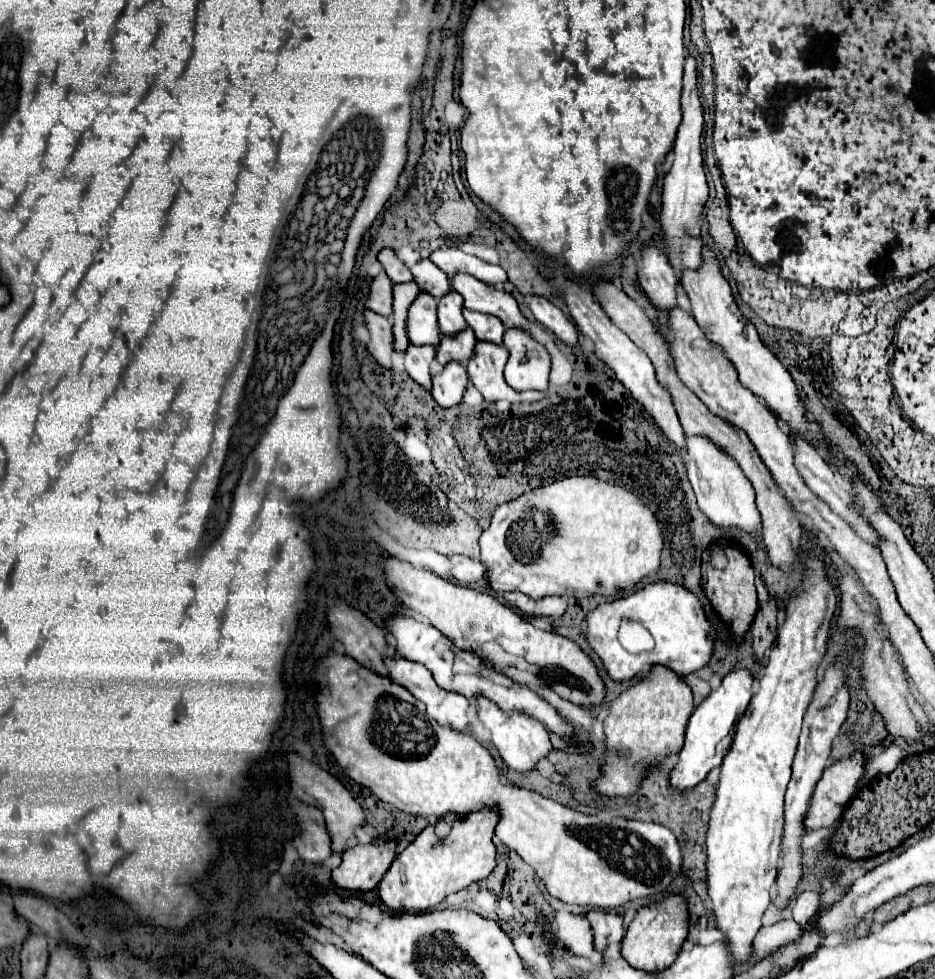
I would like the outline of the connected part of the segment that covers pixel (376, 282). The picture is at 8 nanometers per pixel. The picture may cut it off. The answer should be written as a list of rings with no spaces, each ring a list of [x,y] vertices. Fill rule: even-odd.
[[[381,273],[379,277],[373,279],[367,307],[383,317],[393,315],[393,283],[385,273]]]

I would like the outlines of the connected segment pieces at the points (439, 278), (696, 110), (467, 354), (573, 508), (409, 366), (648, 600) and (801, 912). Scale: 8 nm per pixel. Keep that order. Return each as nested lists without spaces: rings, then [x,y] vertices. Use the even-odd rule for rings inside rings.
[[[429,259],[419,261],[409,271],[413,273],[413,281],[425,293],[429,293],[433,297],[443,297],[443,295],[447,295],[453,289],[453,287],[449,287],[449,277],[437,265],[433,265]]]
[[[693,55],[685,61],[685,73],[683,73],[683,97],[681,97],[681,109],[683,109],[683,121],[677,131],[675,141],[675,161],[671,171],[665,175],[663,181],[663,203],[661,203],[661,227],[667,235],[669,245],[669,257],[671,265],[681,273],[681,269],[695,269],[701,265],[701,239],[699,239],[699,217],[703,211],[703,205],[709,195],[709,187],[705,181],[705,169],[703,169],[703,155],[701,155],[701,133],[703,133],[703,107],[699,99],[699,87],[697,87],[699,75],[697,75],[697,61]]]
[[[469,327],[457,333],[455,337],[441,337],[441,343],[437,347],[437,361],[441,365],[447,365],[451,361],[465,365],[467,361],[471,361],[475,353],[475,345],[477,345],[477,337]]]
[[[565,477],[561,481],[555,481],[547,487],[535,489],[531,493],[525,493],[517,499],[503,503],[495,511],[491,523],[483,535],[481,535],[481,561],[469,559],[465,555],[453,555],[453,569],[451,575],[459,583],[475,583],[481,579],[489,579],[489,585],[495,591],[521,591],[531,599],[541,599],[547,595],[569,595],[569,597],[587,597],[587,595],[603,595],[611,597],[613,593],[625,591],[635,587],[643,577],[649,573],[655,573],[659,569],[659,557],[663,549],[663,531],[661,523],[653,515],[653,511],[631,491],[609,485],[605,481],[599,481],[595,477]],[[533,507],[543,509],[545,513],[555,517],[557,535],[553,537],[551,545],[543,545],[541,557],[529,565],[515,559],[507,544],[506,533],[511,525],[519,522],[525,513],[529,513]]]
[[[411,345],[405,353],[405,369],[408,375],[413,377],[425,391],[431,391],[431,375],[429,375],[429,365],[435,359],[435,347],[415,347]]]
[[[663,581],[647,585],[645,589],[639,589],[629,597],[597,605],[587,613],[585,623],[587,623],[585,639],[591,645],[591,649],[597,653],[607,675],[613,681],[629,681],[633,675],[651,671],[653,665],[663,665],[673,673],[677,673],[679,677],[685,677],[701,669],[703,665],[707,665],[713,651],[713,641],[715,641],[713,627],[705,619],[699,599],[687,589],[681,589],[673,583],[663,583]],[[625,619],[639,621],[653,633],[657,643],[651,651],[639,653],[639,655],[625,651],[625,647],[619,643],[619,637],[617,637],[619,625]]]
[[[805,891],[795,899],[793,905],[793,919],[801,925],[805,925],[809,919],[813,919],[817,915],[819,909],[819,895],[813,891]]]

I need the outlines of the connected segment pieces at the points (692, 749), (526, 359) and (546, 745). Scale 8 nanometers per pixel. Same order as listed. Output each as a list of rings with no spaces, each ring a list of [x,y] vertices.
[[[735,669],[721,681],[719,689],[709,693],[709,697],[705,697],[703,703],[693,711],[685,729],[685,745],[679,753],[679,761],[669,775],[669,783],[675,791],[679,793],[691,791],[695,785],[699,785],[707,777],[711,769],[721,765],[725,753],[729,751],[733,743],[737,723],[743,717],[749,705],[749,699],[753,695],[751,687],[753,687],[751,673],[747,669]]]
[[[507,329],[503,345],[509,349],[505,381],[515,391],[547,391],[549,353],[529,333]]]
[[[475,697],[475,701],[477,701],[479,721],[483,723],[485,729],[491,731],[493,745],[497,747],[499,755],[511,769],[521,771],[521,773],[531,771],[539,763],[539,759],[543,759],[551,751],[551,741],[549,741],[547,729],[531,715],[527,715],[523,711],[503,711],[487,697]]]

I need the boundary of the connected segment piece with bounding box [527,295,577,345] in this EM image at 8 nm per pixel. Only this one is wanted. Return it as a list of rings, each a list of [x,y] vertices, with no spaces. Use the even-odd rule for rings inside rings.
[[[529,295],[527,303],[529,303],[529,309],[535,315],[535,319],[541,325],[545,325],[547,329],[551,329],[561,341],[565,341],[569,345],[577,343],[577,331],[573,329],[571,321],[563,315],[561,309],[557,309],[545,297],[539,297],[539,295]]]

